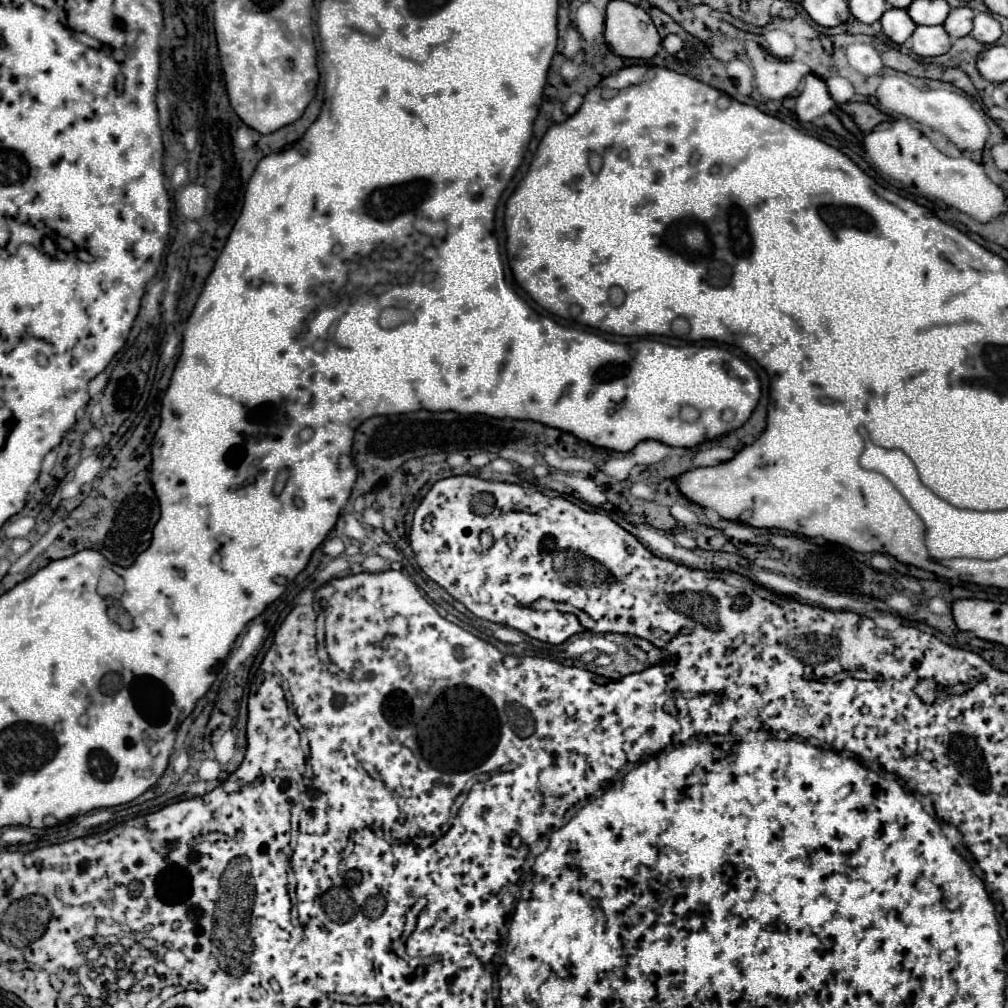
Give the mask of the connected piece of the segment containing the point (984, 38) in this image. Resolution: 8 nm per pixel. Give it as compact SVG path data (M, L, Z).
M979 12L973 20L973 30L971 36L981 42L981 44L993 44L997 42L997 38L1001 36L1001 26L999 22L991 16L991 14L983 14Z

